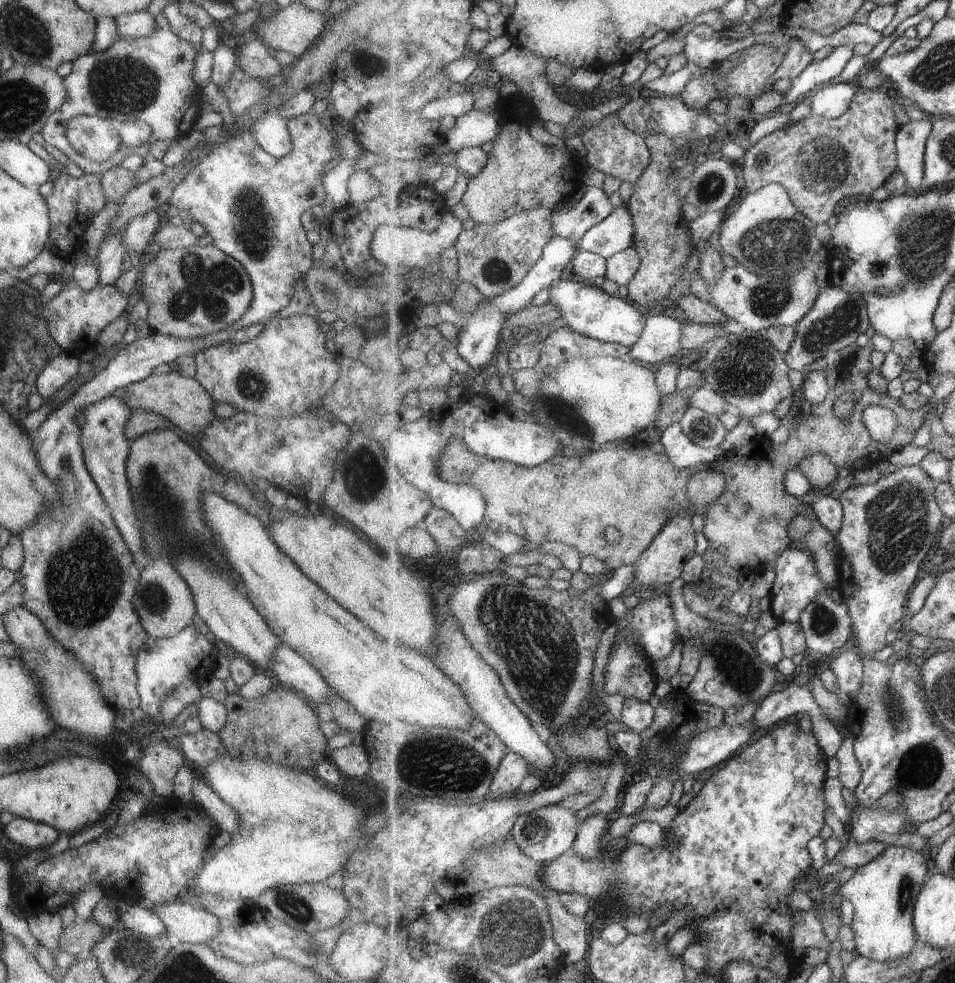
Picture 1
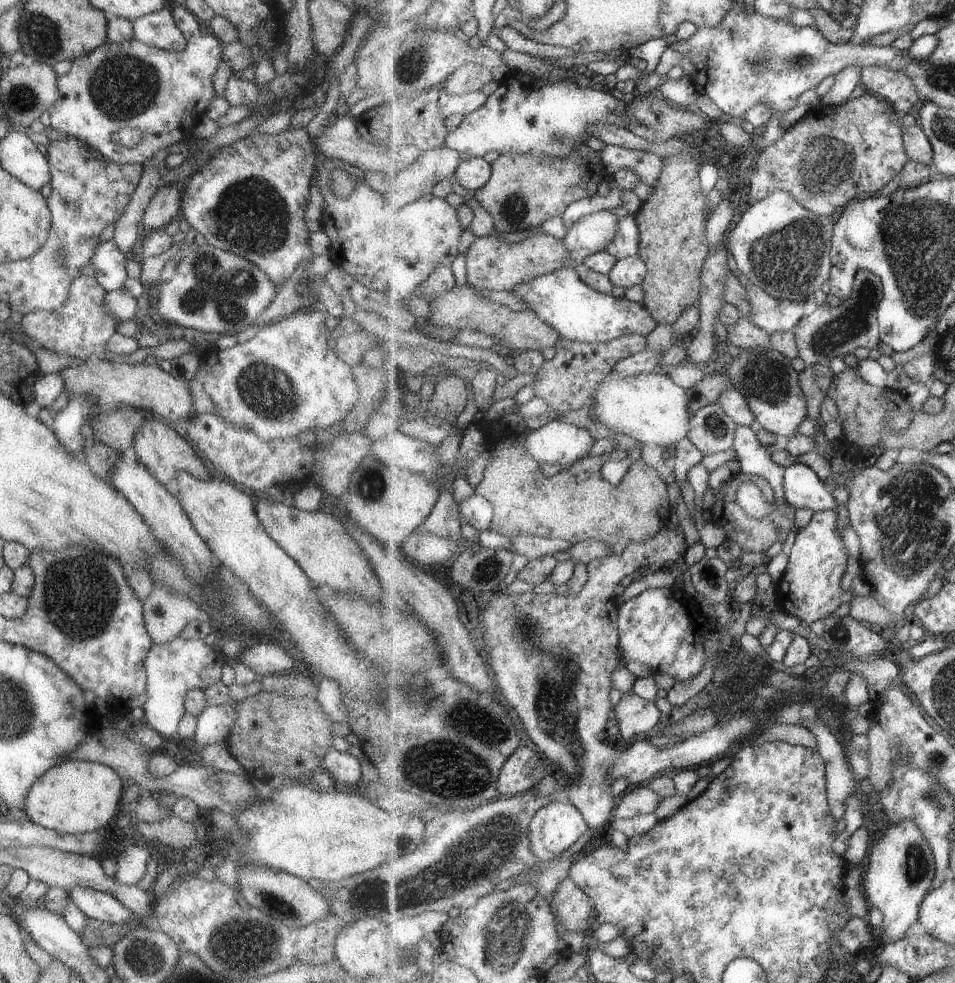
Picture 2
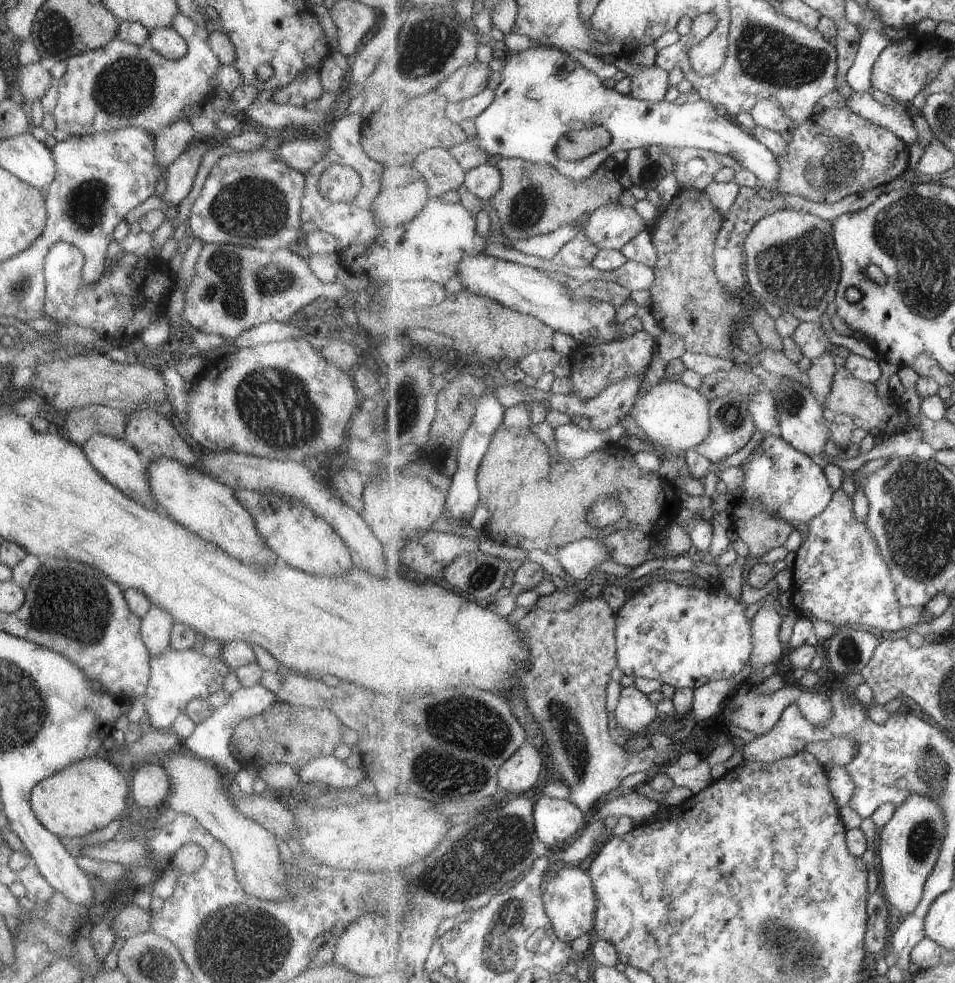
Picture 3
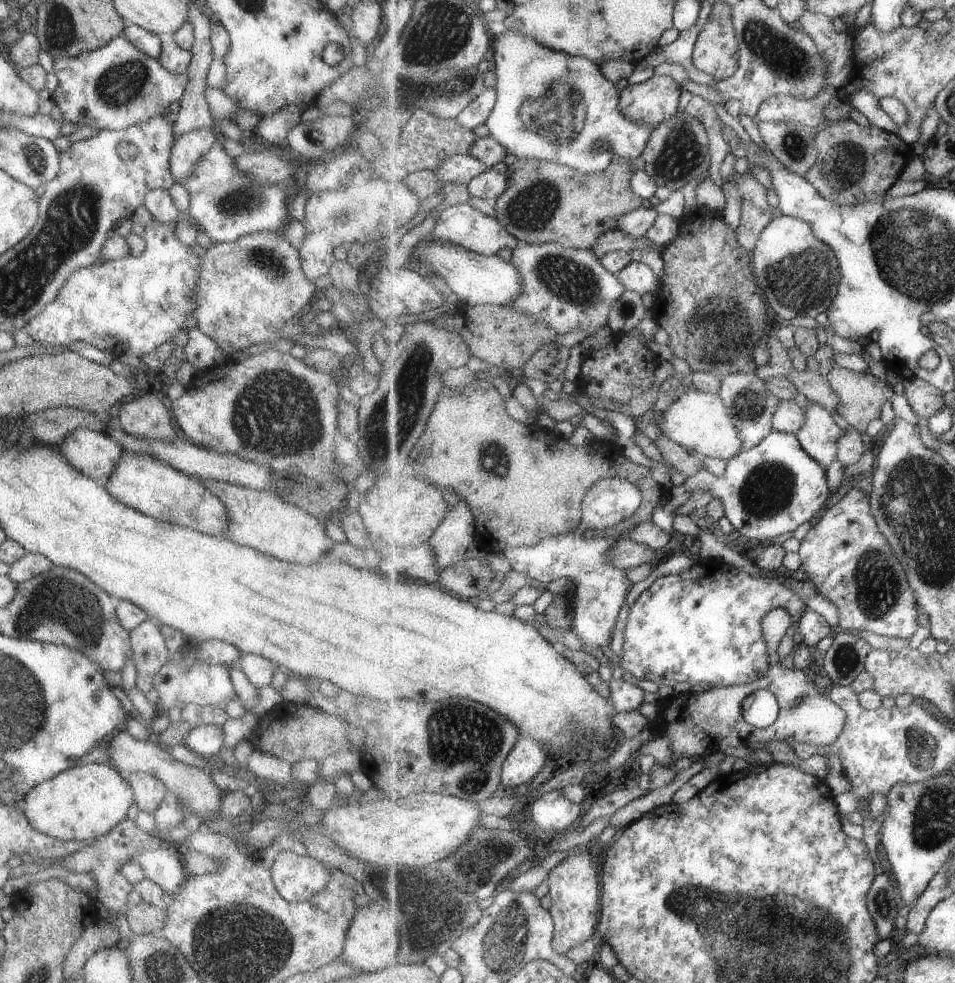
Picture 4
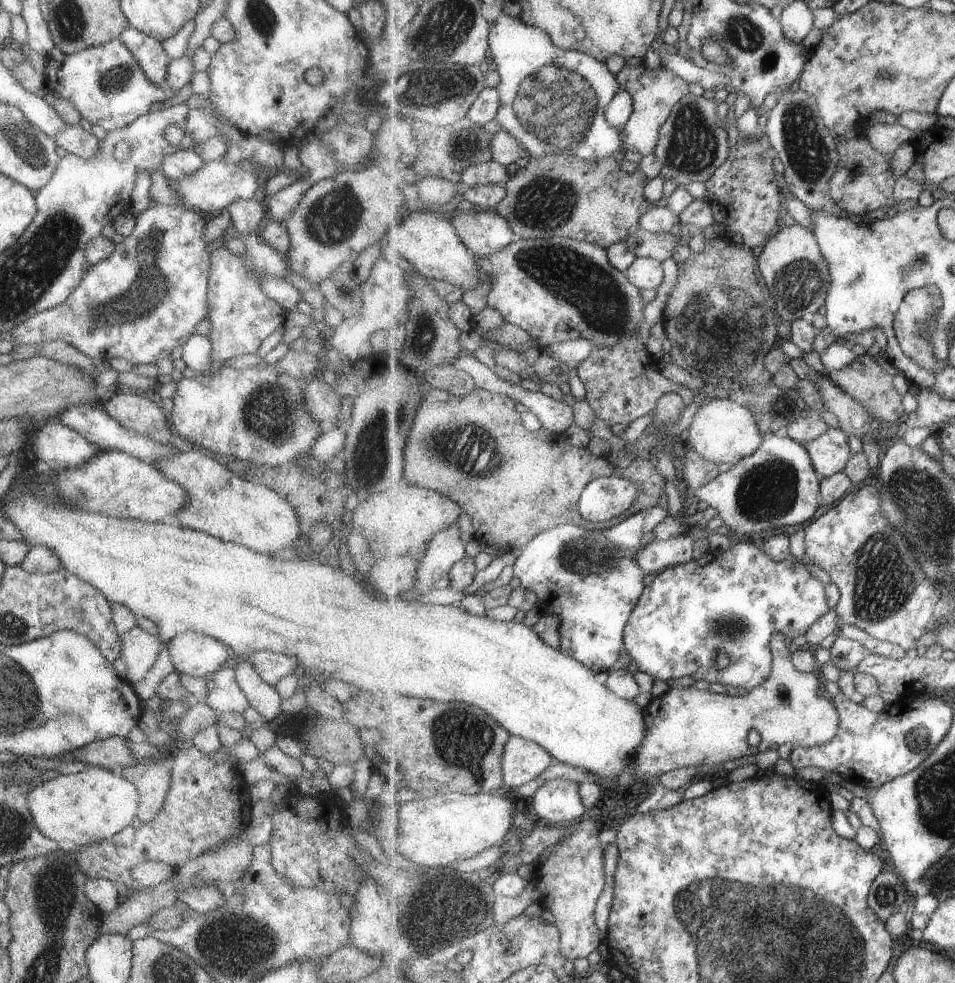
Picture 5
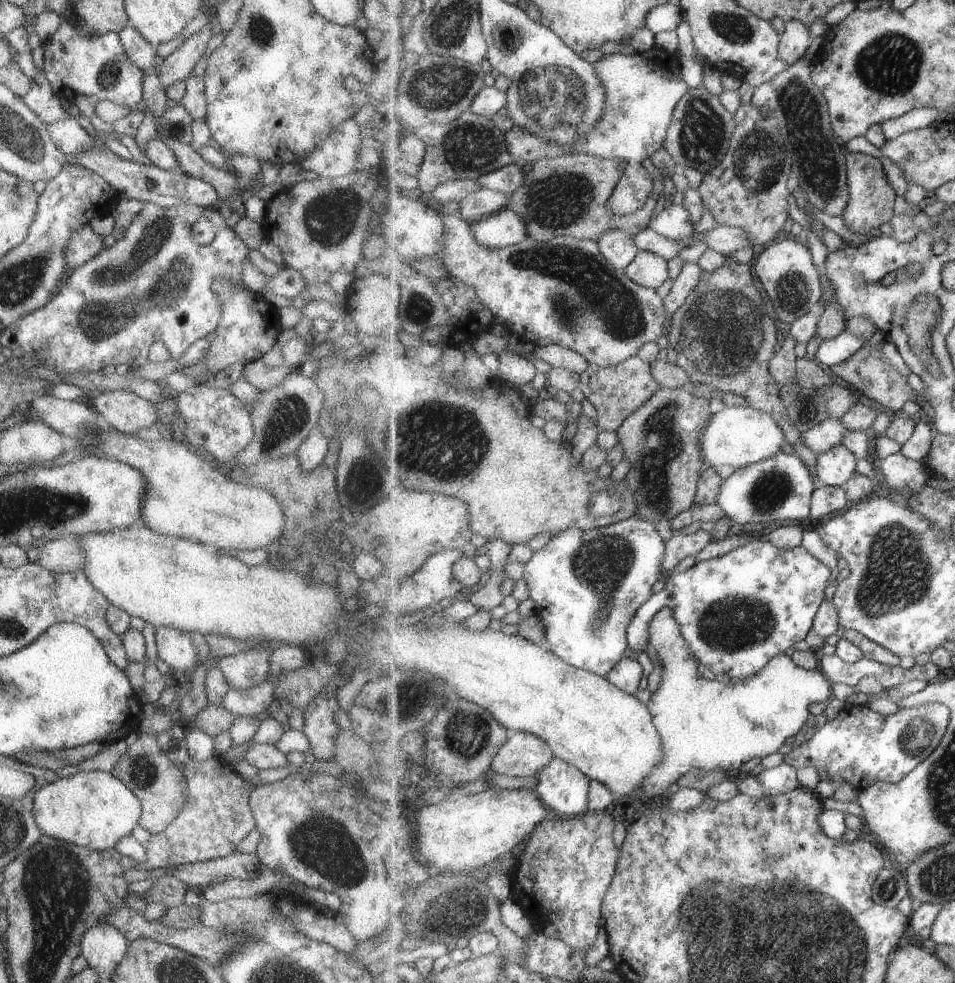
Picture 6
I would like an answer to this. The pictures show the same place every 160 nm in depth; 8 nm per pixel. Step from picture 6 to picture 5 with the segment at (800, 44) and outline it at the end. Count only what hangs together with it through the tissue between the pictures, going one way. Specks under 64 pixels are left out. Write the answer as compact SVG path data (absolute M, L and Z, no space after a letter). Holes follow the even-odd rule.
M796 1L783 8L780 21L785 36L794 43L801 43L809 32L815 28L815 14L813 9L804 1Z

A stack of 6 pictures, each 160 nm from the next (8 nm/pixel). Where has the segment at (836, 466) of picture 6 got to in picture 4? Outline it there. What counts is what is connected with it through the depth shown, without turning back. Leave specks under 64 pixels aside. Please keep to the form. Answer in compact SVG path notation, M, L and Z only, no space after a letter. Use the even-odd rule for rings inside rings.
M811 402L805 407L806 423L796 434L803 448L825 469L837 462L843 430L821 405Z

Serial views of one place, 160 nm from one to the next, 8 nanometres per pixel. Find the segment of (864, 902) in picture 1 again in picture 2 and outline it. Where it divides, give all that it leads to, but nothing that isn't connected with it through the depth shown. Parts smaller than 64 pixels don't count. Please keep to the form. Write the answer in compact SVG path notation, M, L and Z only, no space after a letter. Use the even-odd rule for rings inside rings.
M905 819L900 823L891 824L880 839L873 841L869 856L865 863L863 886L869 908L878 908L883 914L881 946L894 943L905 938L907 930L920 918L920 906L931 888L931 880L935 878L936 862L934 852L924 830L915 819Z

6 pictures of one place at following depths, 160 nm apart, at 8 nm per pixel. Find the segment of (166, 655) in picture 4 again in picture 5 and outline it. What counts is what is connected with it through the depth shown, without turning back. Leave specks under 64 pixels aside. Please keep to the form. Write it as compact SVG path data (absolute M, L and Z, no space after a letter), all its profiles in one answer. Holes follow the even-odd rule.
M137 625L132 626L126 634L120 636L121 646L118 658L126 667L125 680L133 686L139 682L153 662L157 653L164 646L157 636L141 630Z

